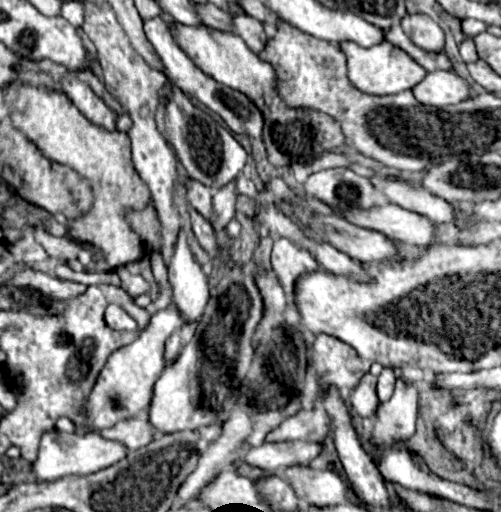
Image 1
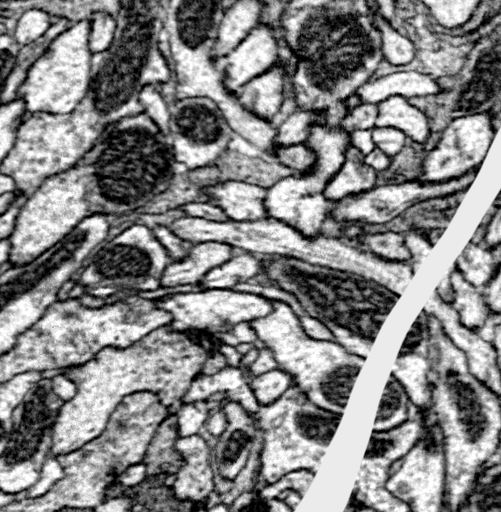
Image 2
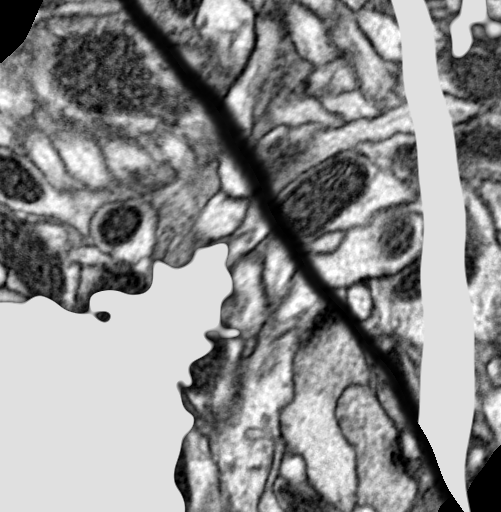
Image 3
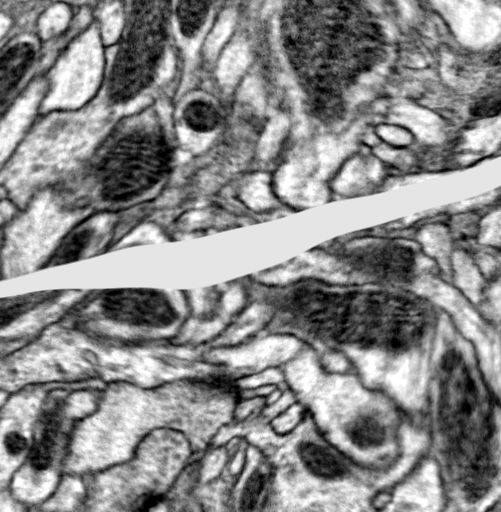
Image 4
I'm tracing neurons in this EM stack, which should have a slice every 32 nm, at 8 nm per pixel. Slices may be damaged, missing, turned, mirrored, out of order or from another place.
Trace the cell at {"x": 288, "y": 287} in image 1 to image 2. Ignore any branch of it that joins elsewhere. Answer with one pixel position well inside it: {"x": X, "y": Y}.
{"x": 243, "y": 202}

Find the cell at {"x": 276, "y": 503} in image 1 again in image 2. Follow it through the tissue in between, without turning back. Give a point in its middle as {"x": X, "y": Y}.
{"x": 477, "y": 265}

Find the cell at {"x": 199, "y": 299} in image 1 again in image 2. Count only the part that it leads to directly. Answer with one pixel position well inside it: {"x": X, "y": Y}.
{"x": 215, "y": 310}

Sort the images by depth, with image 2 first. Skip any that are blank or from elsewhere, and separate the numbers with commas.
2, 3, 4, 1

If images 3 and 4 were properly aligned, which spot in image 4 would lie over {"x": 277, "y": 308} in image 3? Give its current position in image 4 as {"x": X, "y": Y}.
{"x": 219, "y": 343}

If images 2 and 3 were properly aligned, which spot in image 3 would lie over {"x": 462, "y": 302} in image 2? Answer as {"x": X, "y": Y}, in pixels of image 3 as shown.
{"x": 354, "y": 110}

